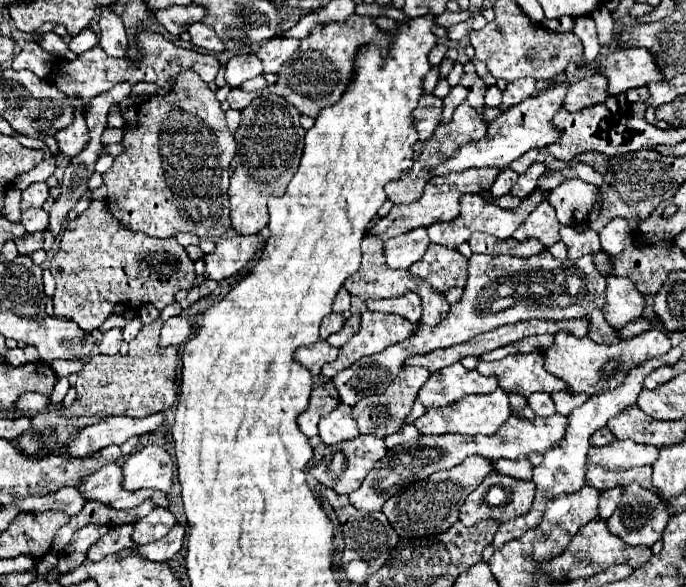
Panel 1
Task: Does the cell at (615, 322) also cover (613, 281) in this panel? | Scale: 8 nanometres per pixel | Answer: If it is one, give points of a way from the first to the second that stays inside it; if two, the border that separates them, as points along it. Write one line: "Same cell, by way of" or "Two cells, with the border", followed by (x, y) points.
Same cell, by way of (617, 300)

